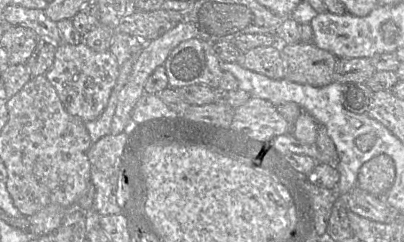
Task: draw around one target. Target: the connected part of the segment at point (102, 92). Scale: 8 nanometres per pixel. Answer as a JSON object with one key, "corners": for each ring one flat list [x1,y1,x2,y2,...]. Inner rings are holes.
{"corners":[[83,41,78,45,57,44,54,62,45,77,55,88,65,110,82,120,96,120,107,106,116,84,119,66,109,50,96,52]]}

